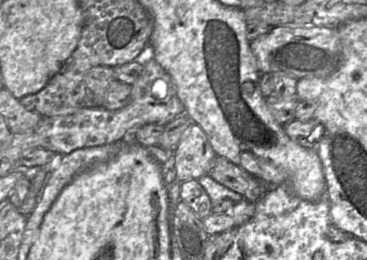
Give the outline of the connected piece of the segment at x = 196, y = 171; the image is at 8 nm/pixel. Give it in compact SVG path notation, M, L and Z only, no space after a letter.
M191 123L173 152L175 179L178 182L198 180L207 175L215 157L207 135Z

